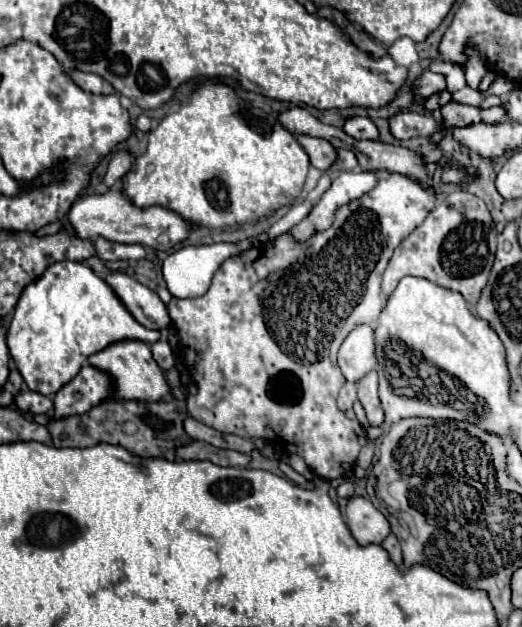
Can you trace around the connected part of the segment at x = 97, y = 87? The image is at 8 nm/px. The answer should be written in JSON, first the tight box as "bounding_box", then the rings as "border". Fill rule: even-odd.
{"bounding_box":[70,71,116,95],"border":[[[70,71],[70,77],[74,79],[76,85],[80,85],[84,91],[90,91],[90,93],[102,93],[102,95],[108,95],[108,93],[116,93],[116,89],[104,79],[104,77],[98,77],[96,73],[82,73],[82,71]]]}

